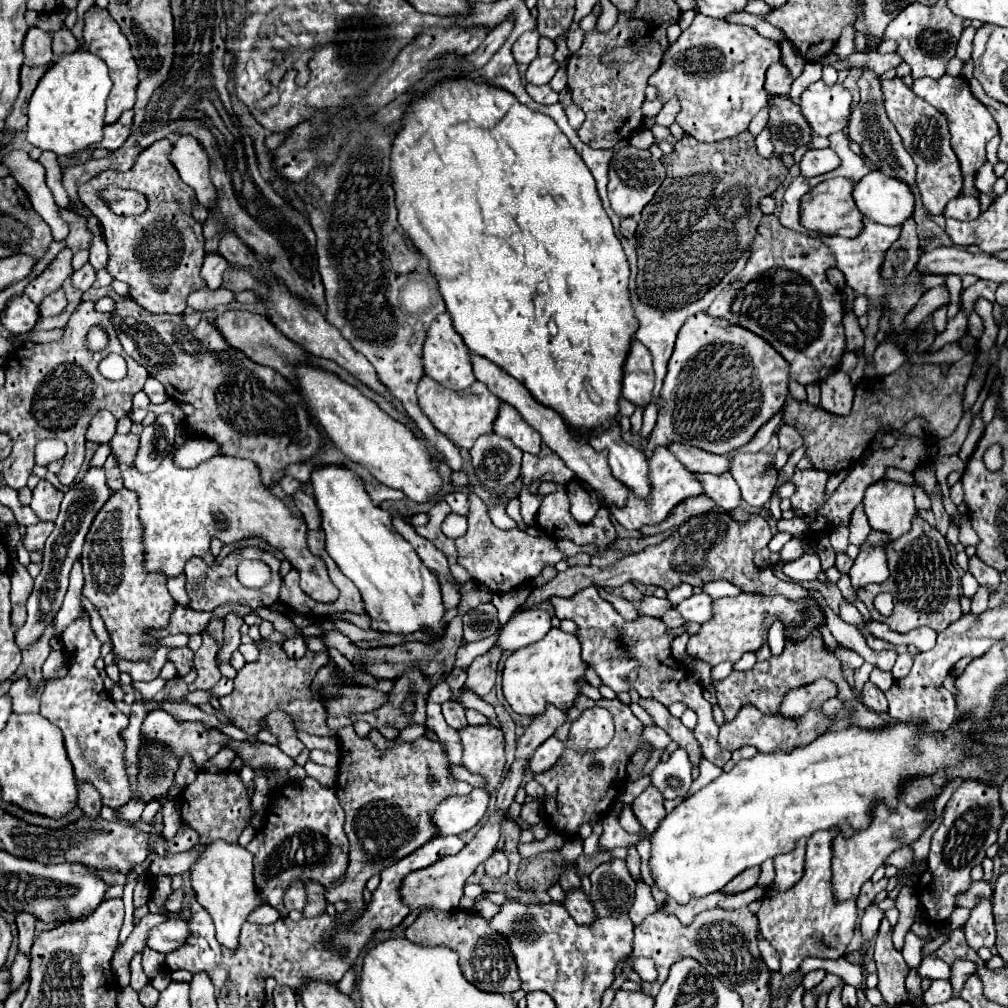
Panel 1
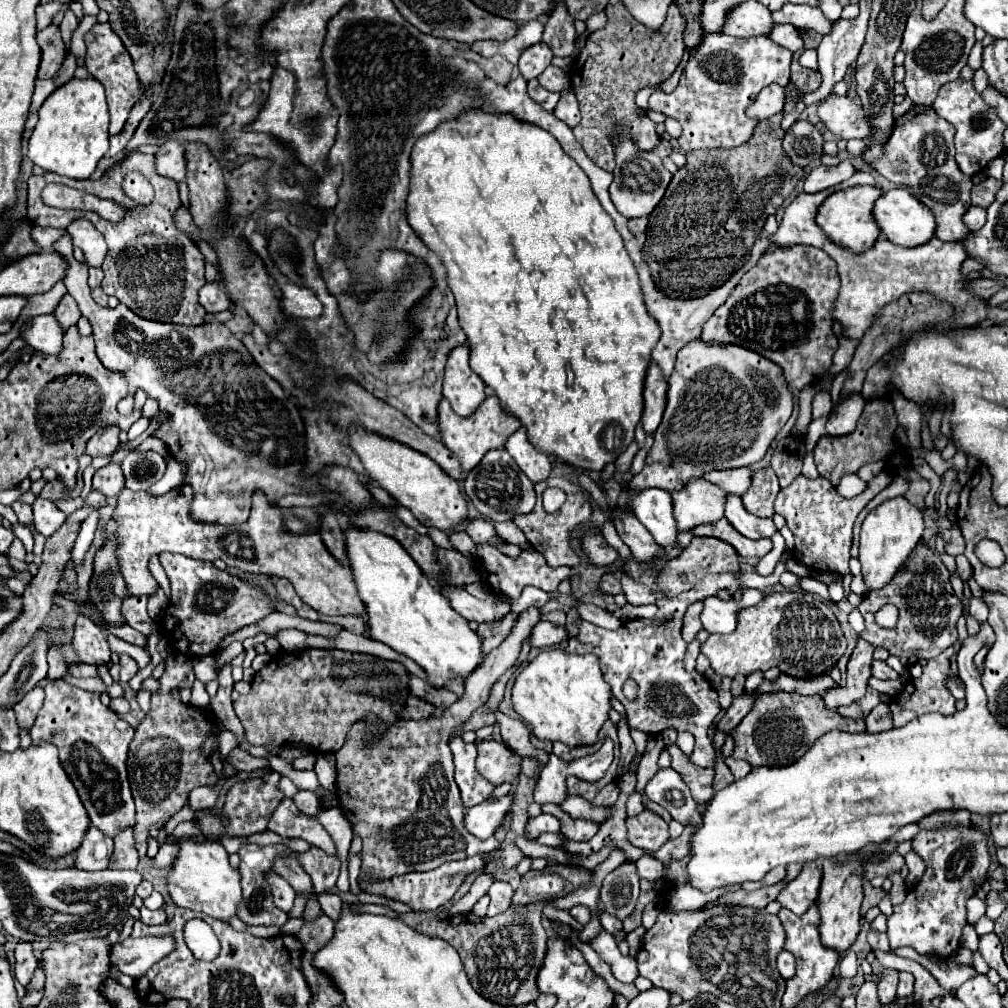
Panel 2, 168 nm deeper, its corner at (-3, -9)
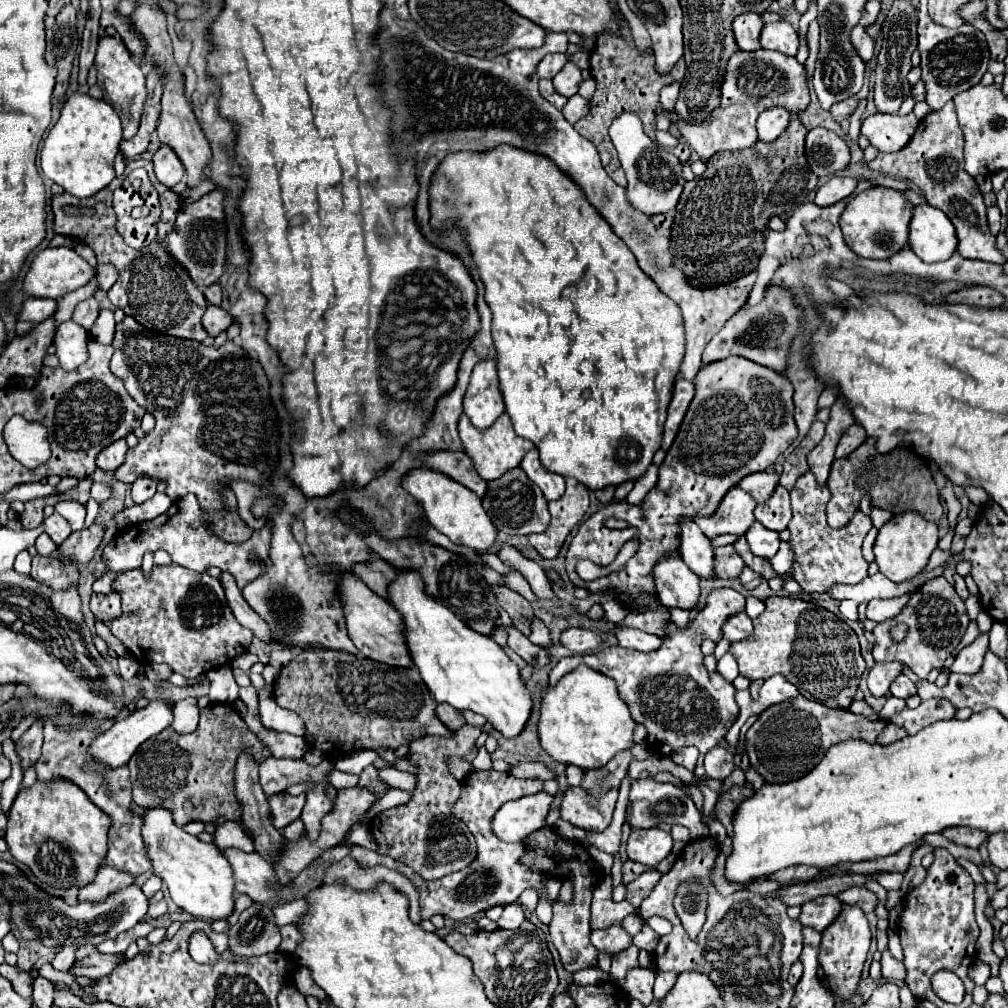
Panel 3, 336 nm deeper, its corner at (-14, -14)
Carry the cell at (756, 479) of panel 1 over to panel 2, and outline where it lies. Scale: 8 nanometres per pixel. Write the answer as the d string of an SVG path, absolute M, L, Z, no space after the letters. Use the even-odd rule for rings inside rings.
M771 468L757 470L753 474L751 488L743 494L743 506L747 512L759 518L771 518L775 514L773 502L779 492L779 480Z

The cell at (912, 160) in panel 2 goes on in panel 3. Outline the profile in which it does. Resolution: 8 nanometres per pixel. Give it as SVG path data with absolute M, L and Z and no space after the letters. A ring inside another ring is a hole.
M948 101L942 109L932 111L924 119L920 119L918 129L914 131L906 147L902 147L896 153L878 153L878 157L870 161L868 167L888 177L912 181L922 191L922 195L930 205L934 205L936 209L942 209L952 219L952 225L956 227L956 237L958 237L956 251L962 257L992 261L1002 265L1006 259L994 247L994 235L990 235L988 231L984 197L974 177L970 177L964 171L962 149L964 149L964 135L956 121L954 103Z

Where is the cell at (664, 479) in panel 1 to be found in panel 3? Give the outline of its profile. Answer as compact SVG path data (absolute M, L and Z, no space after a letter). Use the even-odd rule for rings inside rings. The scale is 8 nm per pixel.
M732 487L712 515L694 517L694 523L698 523L706 537L716 537L722 533L744 535L750 523L754 523L754 507L756 501L746 491Z

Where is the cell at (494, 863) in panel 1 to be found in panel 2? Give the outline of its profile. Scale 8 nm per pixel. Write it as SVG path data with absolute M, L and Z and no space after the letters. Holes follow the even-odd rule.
M493 882L489 888L489 898L491 898L491 904L489 904L487 916L497 916L511 906L513 888L507 882Z

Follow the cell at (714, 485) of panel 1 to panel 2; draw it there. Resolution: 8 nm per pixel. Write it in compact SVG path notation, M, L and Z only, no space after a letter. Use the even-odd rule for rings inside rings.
M729 494L727 504L725 504L725 518L731 522L731 526L743 534L745 538L759 540L759 538L771 538L773 532L777 530L773 520L769 518L757 518L751 516L745 506L741 506L741 498Z

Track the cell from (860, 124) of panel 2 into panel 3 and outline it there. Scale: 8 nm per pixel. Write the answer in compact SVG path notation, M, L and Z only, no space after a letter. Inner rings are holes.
M874 113L862 121L862 135L868 137L870 145L874 145L882 153L900 151L908 141L918 125L914 113L900 117L900 115L884 115Z

